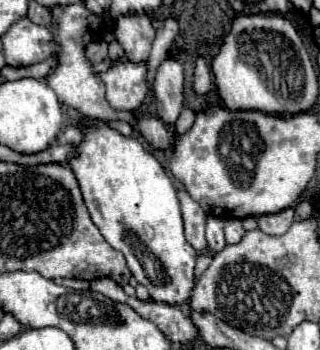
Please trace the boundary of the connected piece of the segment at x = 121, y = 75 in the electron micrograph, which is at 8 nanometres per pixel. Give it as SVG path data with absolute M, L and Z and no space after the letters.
M119 60L109 72L101 74L105 88L107 88L107 102L111 102L111 108L115 110L135 110L145 94L145 72L147 64L133 64L129 60Z

